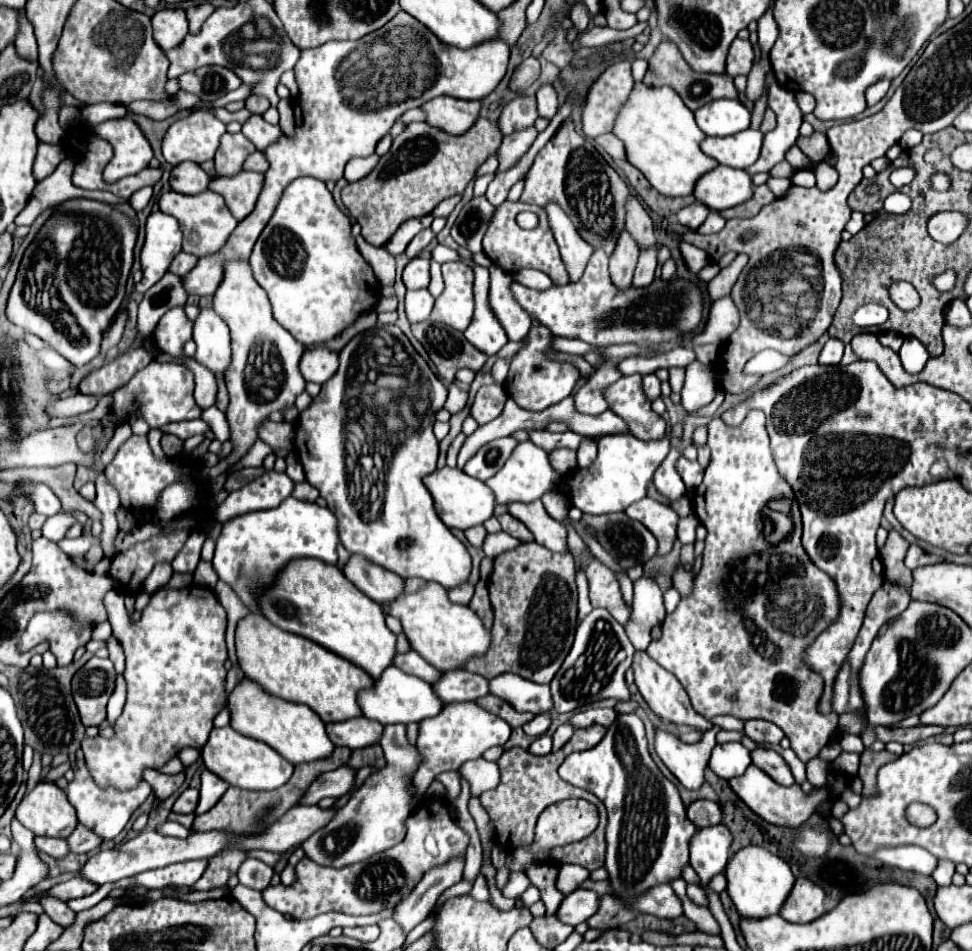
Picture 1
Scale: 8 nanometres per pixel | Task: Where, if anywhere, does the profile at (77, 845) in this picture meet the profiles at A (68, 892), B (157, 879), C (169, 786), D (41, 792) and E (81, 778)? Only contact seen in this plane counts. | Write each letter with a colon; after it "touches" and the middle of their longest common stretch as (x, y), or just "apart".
A: apart
B: apart
C: apart
D: touches (72, 830)
E: touches (91, 829)

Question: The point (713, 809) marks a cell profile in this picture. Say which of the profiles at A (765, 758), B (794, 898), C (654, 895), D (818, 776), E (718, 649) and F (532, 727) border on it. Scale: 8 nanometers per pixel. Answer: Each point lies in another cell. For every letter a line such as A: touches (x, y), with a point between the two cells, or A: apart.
A: apart
B: apart
C: apart
D: apart
E: apart
F: apart

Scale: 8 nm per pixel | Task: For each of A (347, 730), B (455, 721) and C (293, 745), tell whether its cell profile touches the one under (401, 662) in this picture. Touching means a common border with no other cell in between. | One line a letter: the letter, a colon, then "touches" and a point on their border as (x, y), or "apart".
A: apart
B: apart
C: apart

